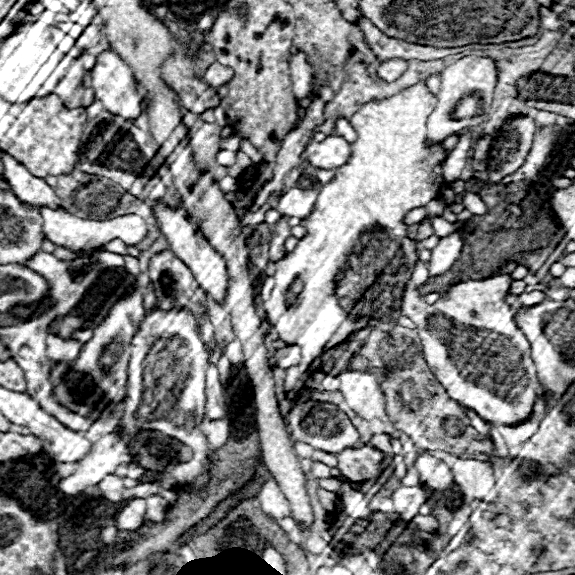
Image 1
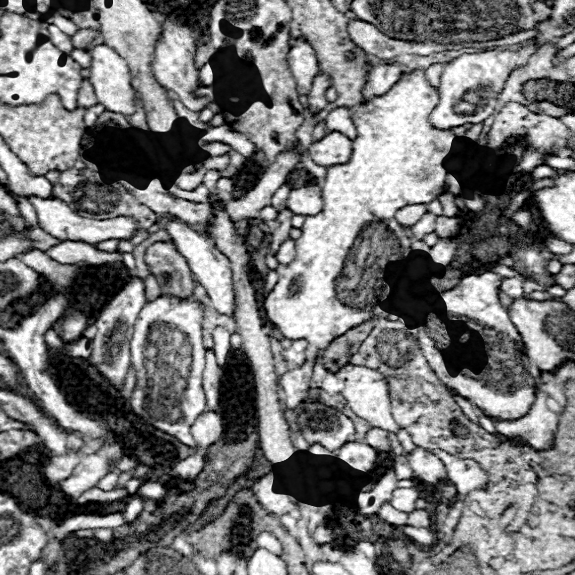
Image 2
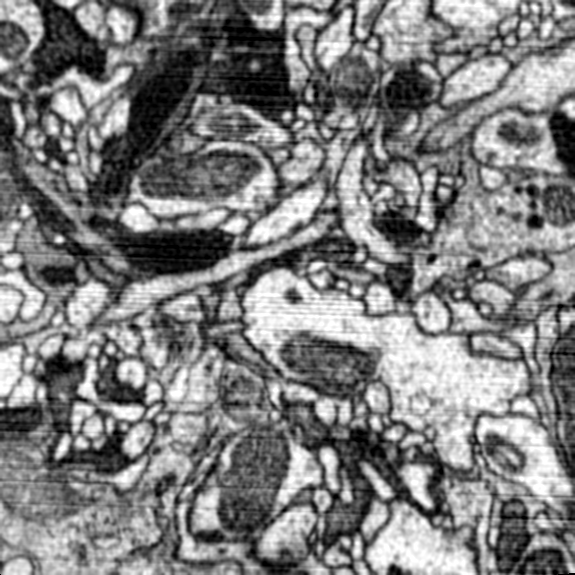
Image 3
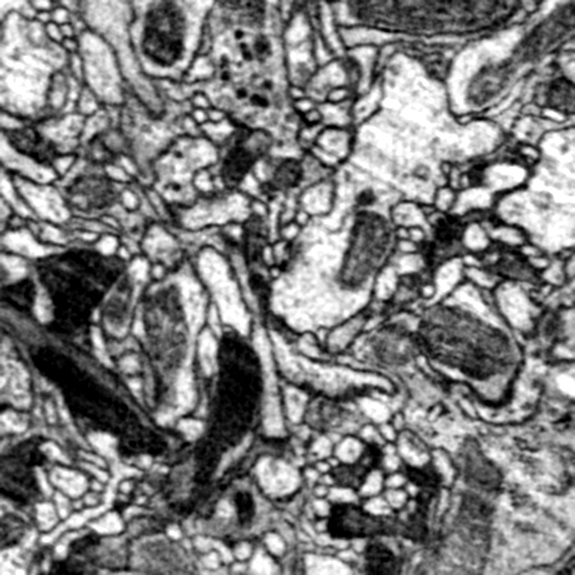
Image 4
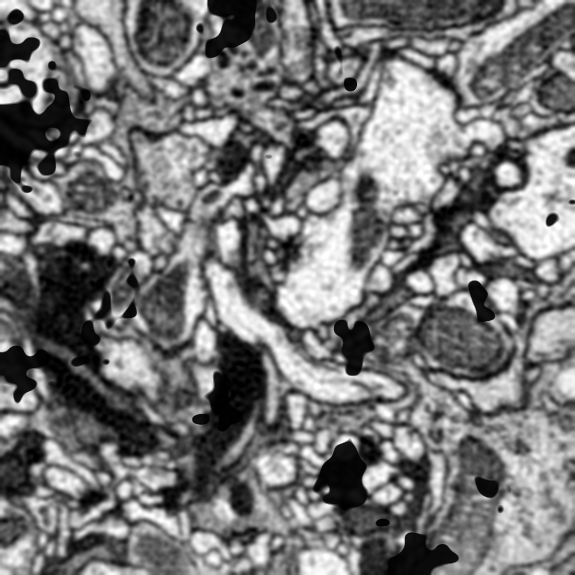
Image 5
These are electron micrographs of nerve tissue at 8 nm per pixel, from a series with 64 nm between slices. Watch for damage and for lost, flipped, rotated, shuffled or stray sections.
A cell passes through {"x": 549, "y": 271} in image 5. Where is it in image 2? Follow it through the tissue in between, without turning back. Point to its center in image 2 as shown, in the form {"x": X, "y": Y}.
{"x": 569, "y": 277}

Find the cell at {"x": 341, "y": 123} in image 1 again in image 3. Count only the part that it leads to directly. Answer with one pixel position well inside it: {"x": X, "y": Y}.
{"x": 464, "y": 316}

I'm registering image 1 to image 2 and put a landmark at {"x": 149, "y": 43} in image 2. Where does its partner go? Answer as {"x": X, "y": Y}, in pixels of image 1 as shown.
{"x": 149, "y": 43}

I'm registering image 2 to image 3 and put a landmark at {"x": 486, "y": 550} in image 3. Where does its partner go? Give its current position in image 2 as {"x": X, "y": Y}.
{"x": 574, "y": 125}

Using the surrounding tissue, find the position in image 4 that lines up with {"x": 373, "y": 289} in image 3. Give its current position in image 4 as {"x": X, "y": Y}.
{"x": 300, "y": 203}

